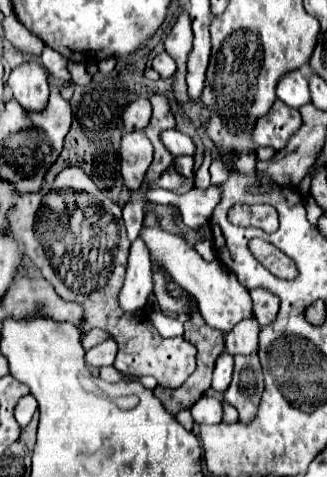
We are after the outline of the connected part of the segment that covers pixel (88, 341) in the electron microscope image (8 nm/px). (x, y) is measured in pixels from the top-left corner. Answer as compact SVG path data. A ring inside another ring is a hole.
M93 328L93 330L89 330L89 332L83 336L83 348L85 348L85 350L87 350L87 348L93 348L93 346L101 344L103 340L107 340L107 338L111 338L111 334L107 334L107 332L101 330L101 328Z

